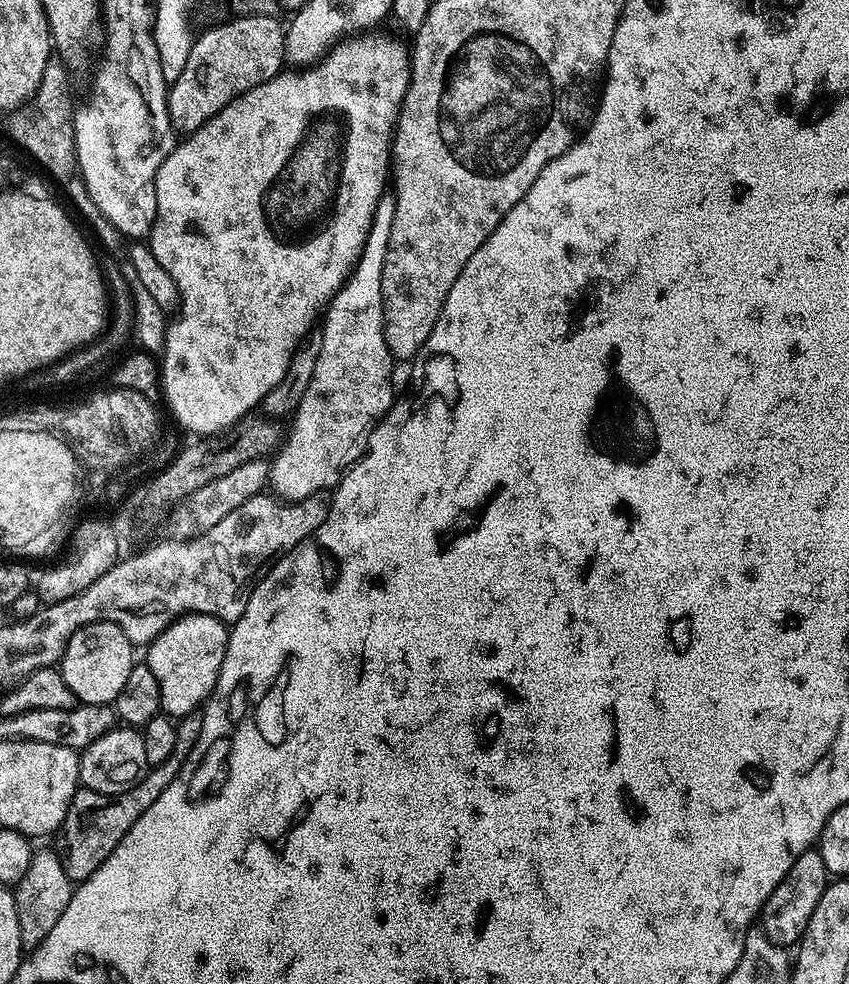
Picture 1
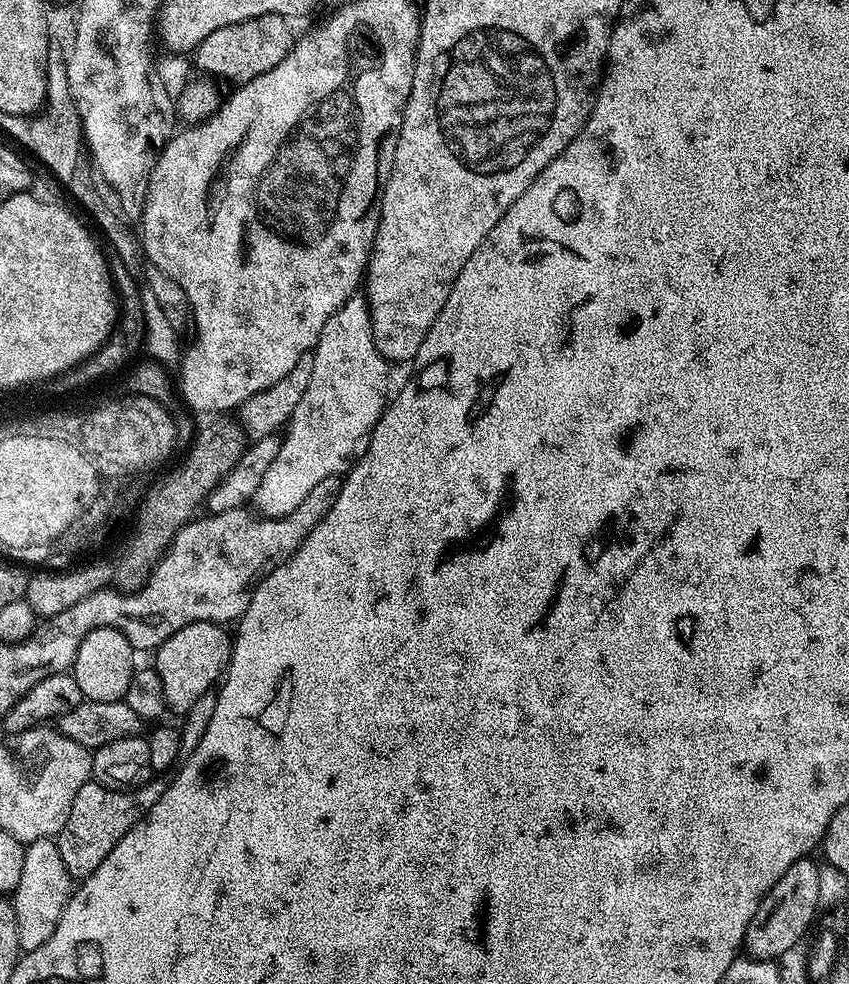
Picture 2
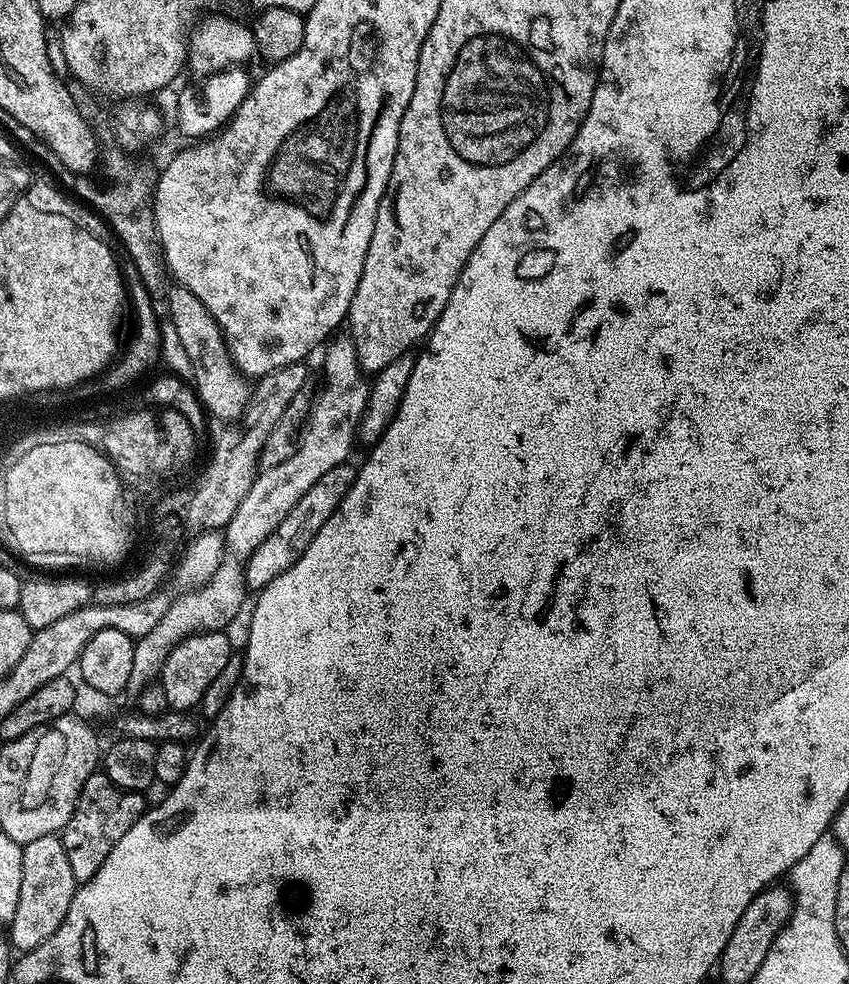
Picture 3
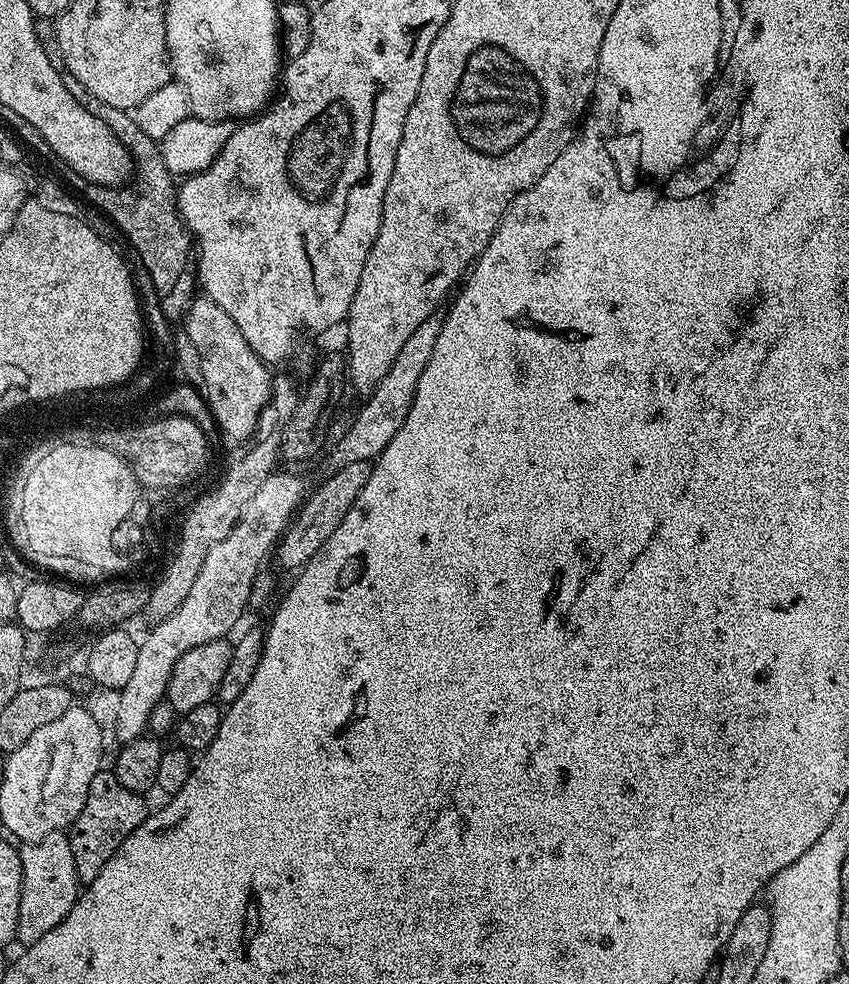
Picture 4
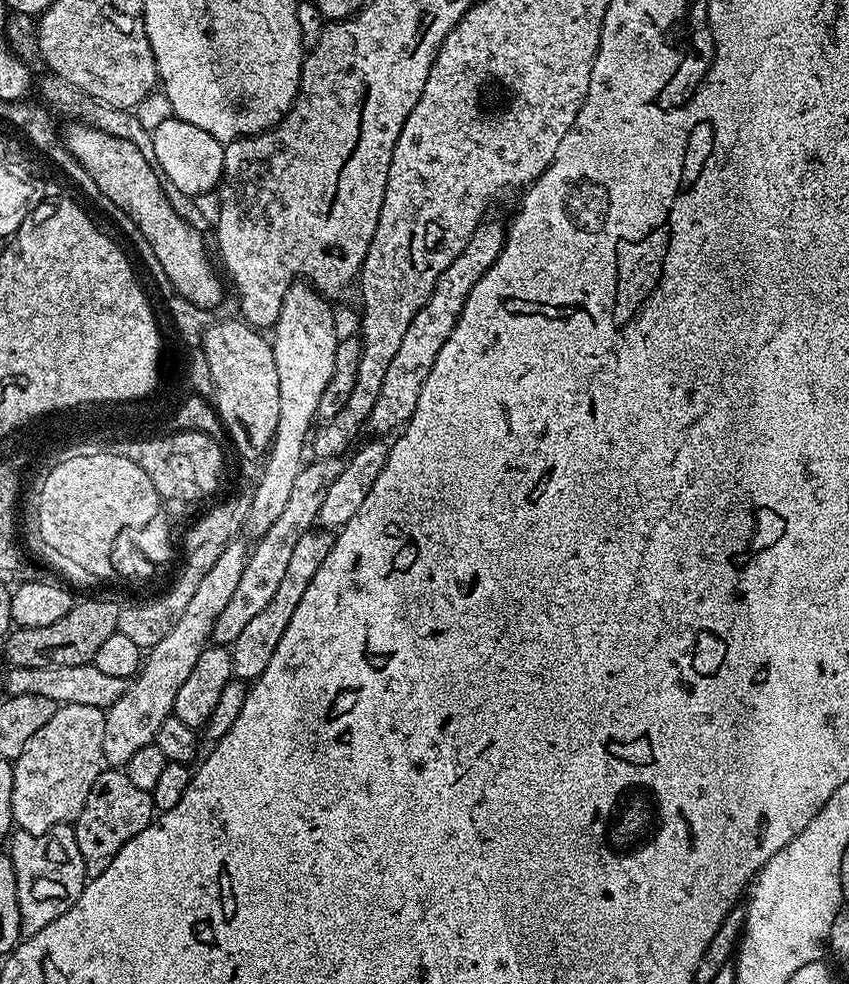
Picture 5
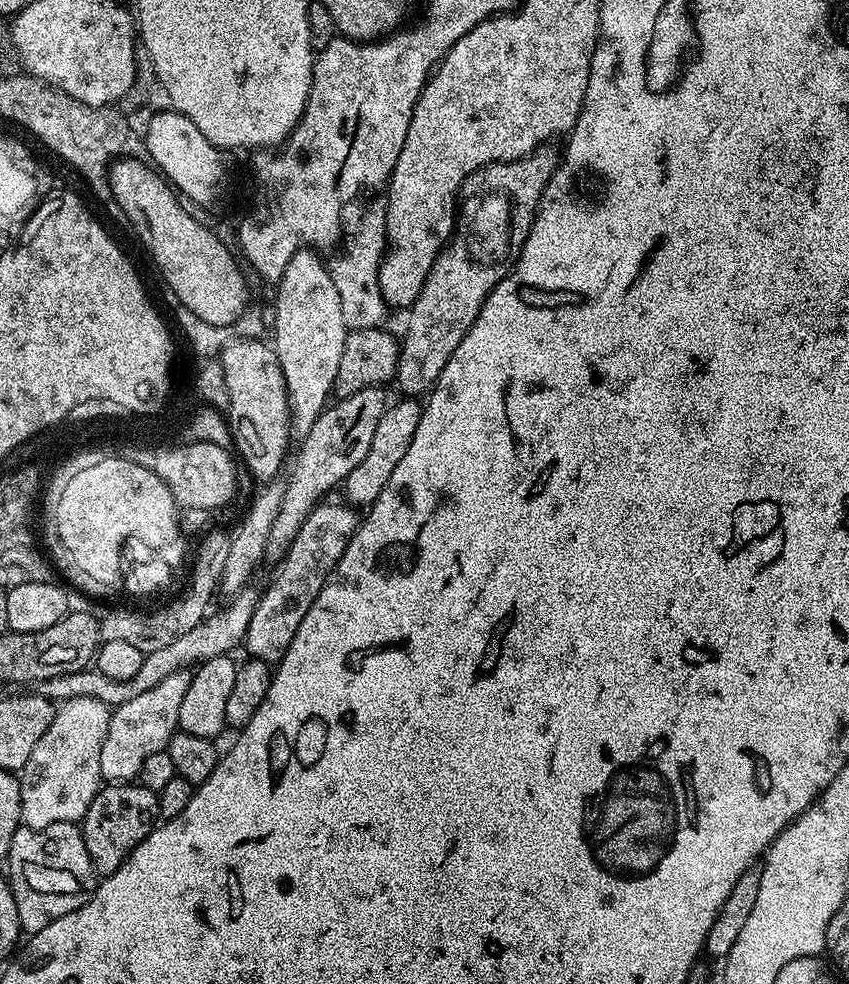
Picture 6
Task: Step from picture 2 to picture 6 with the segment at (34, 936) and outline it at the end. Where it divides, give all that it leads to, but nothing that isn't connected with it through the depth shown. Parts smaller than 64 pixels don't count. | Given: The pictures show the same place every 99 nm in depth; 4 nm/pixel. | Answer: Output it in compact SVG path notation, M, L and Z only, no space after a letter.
M54 822L45 828L21 827L10 842L7 861L15 861L24 868L25 876L36 888L68 889L96 887L98 873L90 862L90 854L86 854L84 836L76 824Z

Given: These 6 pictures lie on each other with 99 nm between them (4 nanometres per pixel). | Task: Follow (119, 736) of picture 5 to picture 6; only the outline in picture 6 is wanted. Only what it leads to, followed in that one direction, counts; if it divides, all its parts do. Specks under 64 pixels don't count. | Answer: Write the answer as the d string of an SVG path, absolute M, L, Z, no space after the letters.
M180 668L162 678L158 686L138 694L138 698L130 698L130 702L111 709L110 726L102 742L102 777L105 781L135 781L142 770L142 762L146 762L150 754L158 754L167 749L172 733L177 731L182 698L186 698L186 690L190 690L191 681L192 672Z

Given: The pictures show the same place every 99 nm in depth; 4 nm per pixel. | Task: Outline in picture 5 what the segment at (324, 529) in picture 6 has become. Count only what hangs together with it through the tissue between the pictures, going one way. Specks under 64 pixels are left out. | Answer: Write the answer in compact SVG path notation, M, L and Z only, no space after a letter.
M307 530L298 538L294 550L290 553L290 562L286 565L286 574L274 590L274 598L249 624L243 628L242 634L230 645L232 653L232 675L235 679L245 682L255 681L256 677L270 666L270 658L274 658L274 650L278 650L278 642L282 642L282 634L286 634L286 626L290 626L290 618L294 610L298 610L298 602L302 602L302 594L306 594L306 586L310 586L310 578L318 574L318 566L326 562L326 554L330 554L333 533L328 530Z

